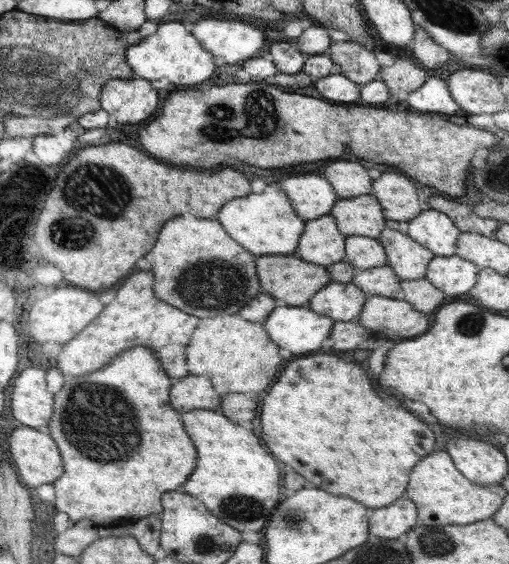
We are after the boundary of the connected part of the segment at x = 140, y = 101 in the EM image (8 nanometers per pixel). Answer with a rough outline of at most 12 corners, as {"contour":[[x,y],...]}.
{"contour":[[110,79],[101,108],[132,125],[156,111],[158,91],[150,81]]}

